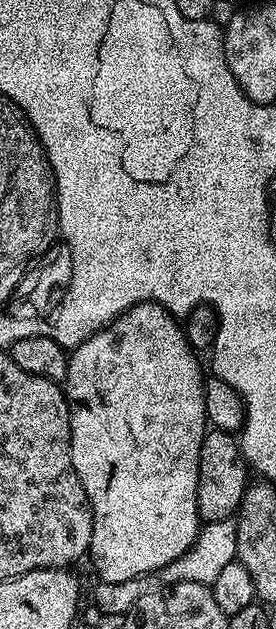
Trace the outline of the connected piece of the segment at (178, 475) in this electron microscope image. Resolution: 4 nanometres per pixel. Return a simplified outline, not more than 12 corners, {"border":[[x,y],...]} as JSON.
{"border":[[147,301],[71,350],[72,466],[106,585],[202,532],[185,326]]}

